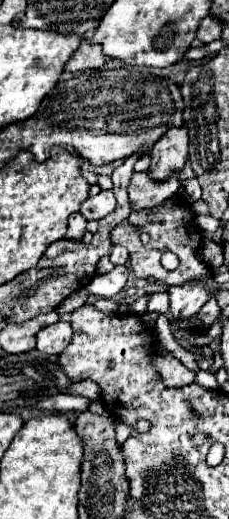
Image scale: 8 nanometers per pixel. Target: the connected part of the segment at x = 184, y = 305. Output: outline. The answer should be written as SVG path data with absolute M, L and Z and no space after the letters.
M186 282L182 286L170 286L168 294L172 314L182 320L196 314L210 298L210 290L206 290L204 282Z

